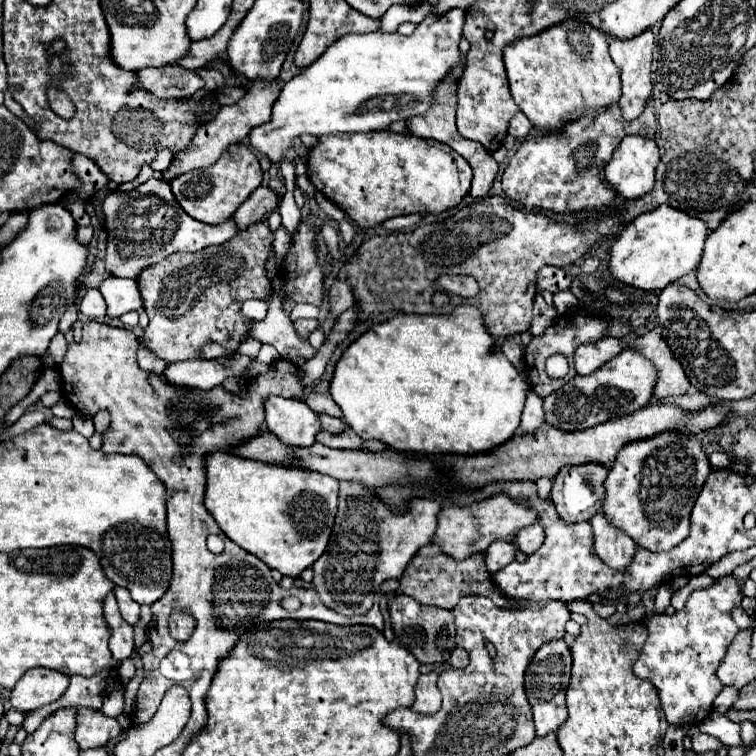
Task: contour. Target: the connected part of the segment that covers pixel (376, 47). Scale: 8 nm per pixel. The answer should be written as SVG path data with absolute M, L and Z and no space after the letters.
M449 10L445 16L429 16L423 20L411 36L401 36L399 32L365 32L365 34L347 34L333 42L325 54L305 68L299 76L289 80L277 102L273 104L273 118L265 126L253 128L249 134L251 146L267 154L275 164L283 160L285 152L301 134L335 134L335 132L377 132L387 130L393 122L425 114L433 104L433 92L439 82L461 64L459 40L463 30L463 10Z

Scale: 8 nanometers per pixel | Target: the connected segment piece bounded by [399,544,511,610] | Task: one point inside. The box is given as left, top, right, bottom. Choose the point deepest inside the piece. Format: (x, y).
(433, 578)

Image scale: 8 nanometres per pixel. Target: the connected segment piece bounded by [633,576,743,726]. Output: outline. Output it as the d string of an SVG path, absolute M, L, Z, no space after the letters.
M725 576L725 578L717 578L709 588L693 590L685 608L675 612L673 616L659 614L659 616L651 616L647 620L649 638L641 650L639 660L633 666L633 672L637 678L653 682L653 686L657 688L657 694L661 698L661 706L663 706L663 712L665 712L665 718L669 724L689 726L689 724L705 720L709 716L709 712L713 710L713 700L723 690L715 672L727 652L727 646L733 642L735 634L739 632L735 620L731 618L731 610L737 604L741 604L741 598L743 598L743 594L741 594L739 582L733 576Z

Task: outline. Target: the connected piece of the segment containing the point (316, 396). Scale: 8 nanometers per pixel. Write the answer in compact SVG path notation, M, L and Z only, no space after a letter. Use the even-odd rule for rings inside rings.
M321 380L321 382L317 382L317 384L313 386L313 390L309 392L309 396L305 398L305 404L307 404L313 412L317 412L317 414L325 412L325 414L329 414L329 416L341 418L341 410L339 410L339 406L335 404L335 400L333 400L331 394L329 394L329 382L327 382L327 380Z

